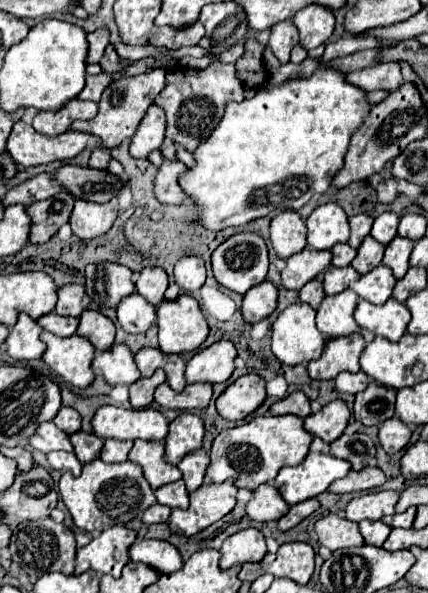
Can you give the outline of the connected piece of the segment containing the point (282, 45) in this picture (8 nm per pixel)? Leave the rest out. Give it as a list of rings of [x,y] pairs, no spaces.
[[[281,21],[279,25],[271,27],[271,37],[267,45],[273,49],[275,57],[281,63],[289,61],[289,53],[297,43],[299,43],[299,31],[293,27],[293,21]]]

